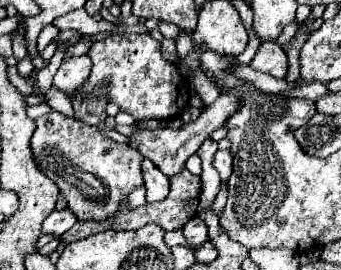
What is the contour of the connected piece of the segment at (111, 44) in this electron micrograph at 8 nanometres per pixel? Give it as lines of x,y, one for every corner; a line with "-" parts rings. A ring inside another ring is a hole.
149,33
111,35
105,41
97,41
89,55
93,59
93,69
89,79
79,87
81,95
95,91
107,79
113,79
113,83
109,83
109,101
117,103
121,111
133,115
137,123
151,119
165,121
179,115
179,111
187,105
185,79
179,75
173,63
163,59
161,43

